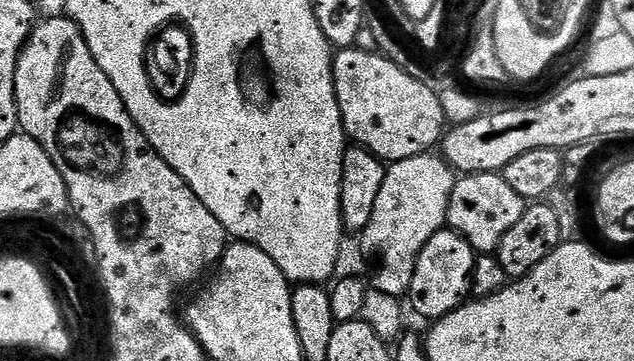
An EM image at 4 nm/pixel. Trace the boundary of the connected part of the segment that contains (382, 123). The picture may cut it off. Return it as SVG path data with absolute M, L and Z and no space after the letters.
M354 48L341 50L333 58L333 76L335 77L335 99L341 108L343 131L354 145L364 146L384 164L409 160L409 156L434 151L440 145L445 133L445 119L439 95L425 88L421 80L413 80L413 76L409 76L409 72L393 64L393 60L369 50Z

